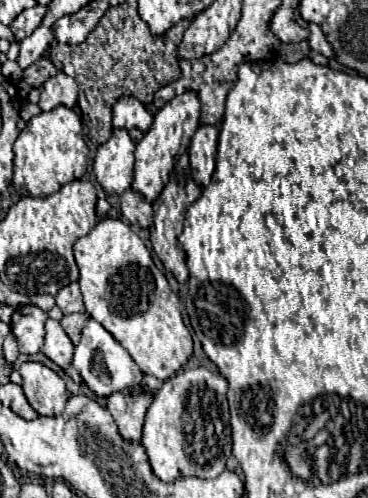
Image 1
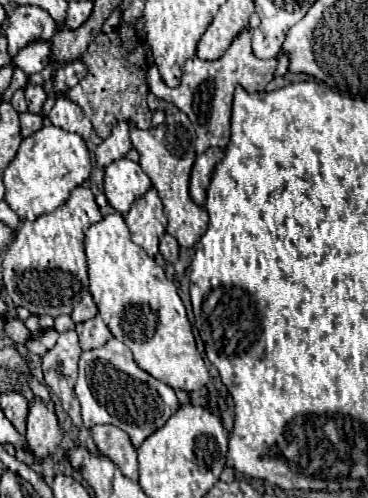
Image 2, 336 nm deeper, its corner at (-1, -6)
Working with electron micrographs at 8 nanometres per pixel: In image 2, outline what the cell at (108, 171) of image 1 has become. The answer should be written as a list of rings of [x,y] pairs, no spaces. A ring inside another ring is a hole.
[[[130,158],[114,160],[106,166],[104,172],[104,194],[112,208],[116,208],[120,214],[126,214],[132,206],[132,202],[148,192],[152,186],[150,178],[142,172],[138,162],[132,162]]]

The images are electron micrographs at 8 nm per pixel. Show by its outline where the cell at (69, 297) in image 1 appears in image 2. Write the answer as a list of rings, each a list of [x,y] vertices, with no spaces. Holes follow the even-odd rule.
[[[84,294],[84,298],[82,298],[82,302],[72,310],[72,320],[74,322],[86,322],[86,320],[90,320],[90,318],[94,318],[98,314],[98,308],[96,308],[96,304],[94,304],[94,300],[92,300],[92,296],[90,294]]]

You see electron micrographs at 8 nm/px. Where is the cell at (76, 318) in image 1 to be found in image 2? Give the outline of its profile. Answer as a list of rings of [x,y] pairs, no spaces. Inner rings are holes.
[[[100,316],[76,324],[76,332],[78,332],[78,336],[80,336],[80,346],[82,346],[82,350],[100,348],[100,346],[104,346],[104,344],[112,338],[108,326],[102,322]]]

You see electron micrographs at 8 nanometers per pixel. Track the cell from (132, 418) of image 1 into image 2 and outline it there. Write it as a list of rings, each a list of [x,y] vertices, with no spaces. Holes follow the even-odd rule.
[[[98,424],[92,428],[92,438],[98,446],[98,452],[112,458],[120,466],[124,476],[138,480],[136,448],[124,430],[118,430],[118,426],[110,424]]]

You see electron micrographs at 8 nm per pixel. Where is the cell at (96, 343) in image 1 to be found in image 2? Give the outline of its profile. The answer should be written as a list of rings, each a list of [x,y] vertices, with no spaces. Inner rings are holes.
[[[110,338],[102,348],[82,352],[80,372],[76,380],[76,396],[82,406],[82,420],[86,428],[96,424],[114,424],[128,432],[132,444],[138,448],[154,430],[164,426],[164,422],[178,410],[178,398],[174,390],[152,378],[148,372],[138,368],[132,352],[126,344]]]

